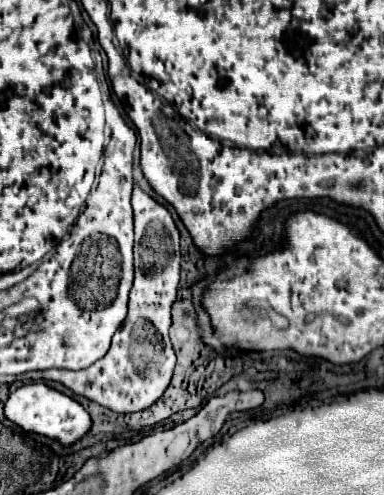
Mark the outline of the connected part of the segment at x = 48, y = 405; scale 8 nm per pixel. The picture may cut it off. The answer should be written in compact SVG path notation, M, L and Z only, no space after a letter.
M29 383L13 391L5 403L5 417L19 425L25 433L39 433L49 439L59 441L63 447L69 447L83 439L91 431L91 417L89 413L71 397L43 385L43 383Z

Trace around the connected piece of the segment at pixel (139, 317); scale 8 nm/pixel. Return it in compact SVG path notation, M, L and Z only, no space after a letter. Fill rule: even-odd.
M139 185L133 187L133 211L135 211L135 283L129 295L129 315L123 327L115 333L111 349L103 359L95 361L83 371L47 369L23 373L19 379L47 379L59 381L75 395L83 395L115 413L135 413L151 407L169 387L175 353L169 341L171 305L177 295L179 283L179 231L167 207L157 203L151 195L143 193ZM153 359L153 377L147 371Z

